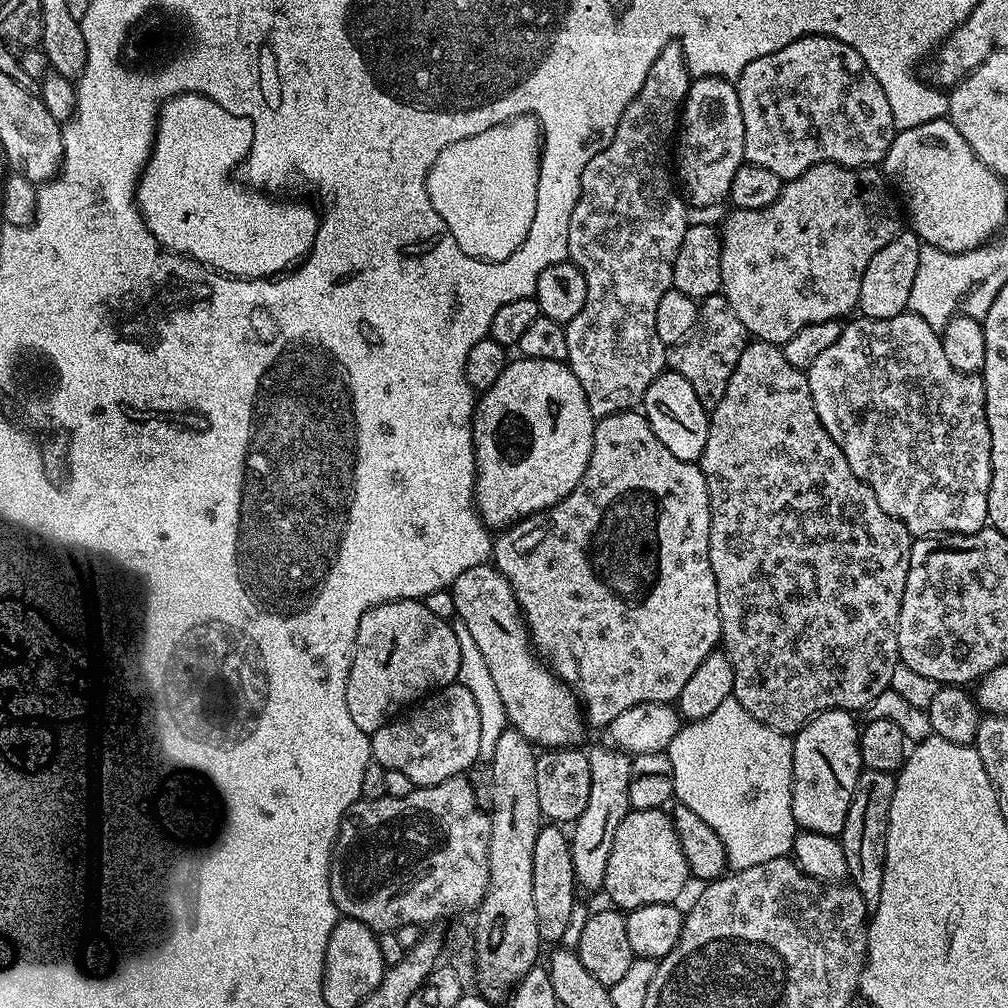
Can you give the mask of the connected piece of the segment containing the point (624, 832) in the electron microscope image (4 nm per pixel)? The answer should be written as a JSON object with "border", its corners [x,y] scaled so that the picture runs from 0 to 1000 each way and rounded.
{"border":[[[650,802],[649,804],[624,804],[621,812],[617,812],[617,815],[613,815],[613,823],[609,827],[609,839],[605,839],[605,855],[601,855],[601,871],[599,872],[598,888],[603,888],[608,898],[615,903],[626,903],[628,901],[636,901],[637,899],[649,899],[650,897],[671,897],[674,889],[678,887],[679,880],[685,874],[685,866],[683,864],[683,856],[681,855],[681,847],[677,845],[677,835],[673,831],[673,827],[669,823],[669,815],[666,809],[659,802]]]}

